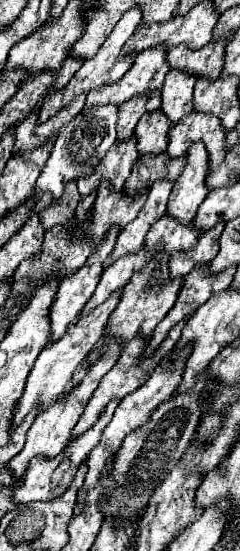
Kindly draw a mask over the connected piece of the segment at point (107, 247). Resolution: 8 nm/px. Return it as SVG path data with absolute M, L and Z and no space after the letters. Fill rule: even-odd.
M112 229L104 239L104 243L92 251L84 267L80 267L76 273L70 273L60 283L56 299L50 307L50 331L52 331L50 343L54 343L66 333L68 325L78 317L78 313L94 293L104 269L104 261L114 249L116 237L118 237L118 229Z

